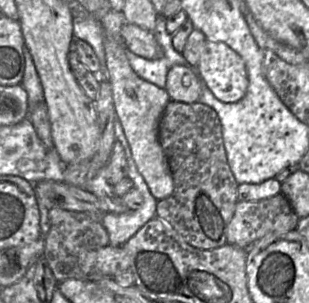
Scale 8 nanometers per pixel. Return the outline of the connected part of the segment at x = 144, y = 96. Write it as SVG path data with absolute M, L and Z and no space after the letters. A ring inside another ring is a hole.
M105 32L103 44L116 118L122 125L132 157L151 194L157 200L165 199L174 191L174 180L158 132L161 116L171 99L165 89L140 78L132 70L124 53L126 45L118 44Z

